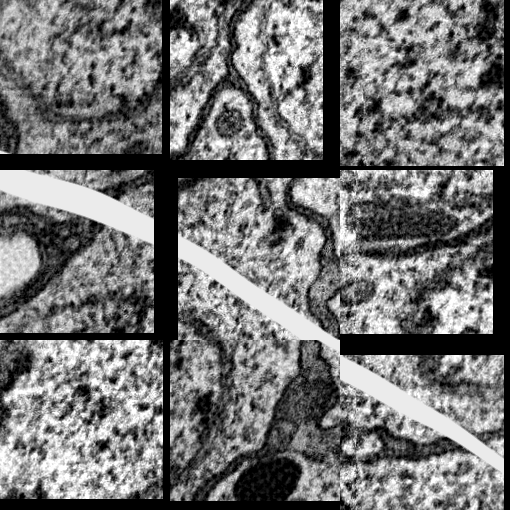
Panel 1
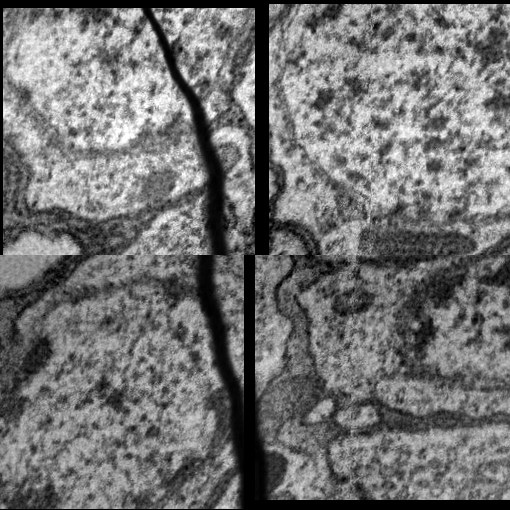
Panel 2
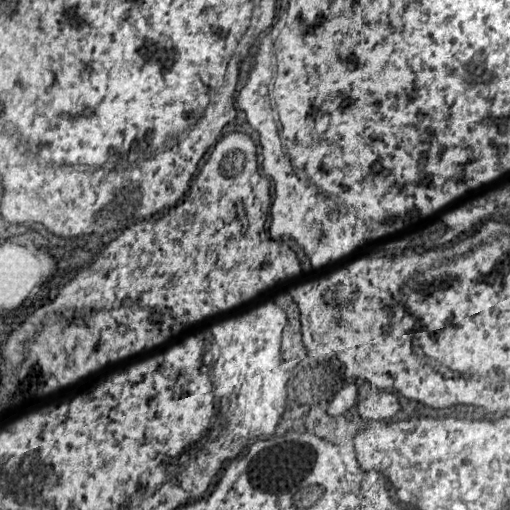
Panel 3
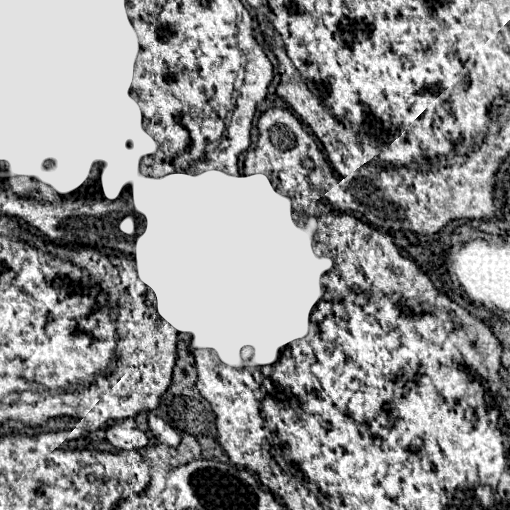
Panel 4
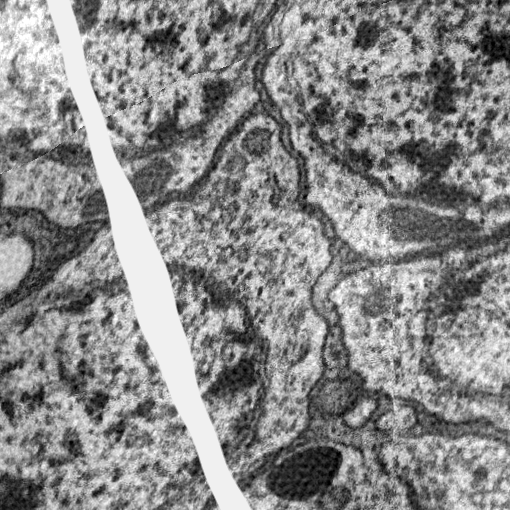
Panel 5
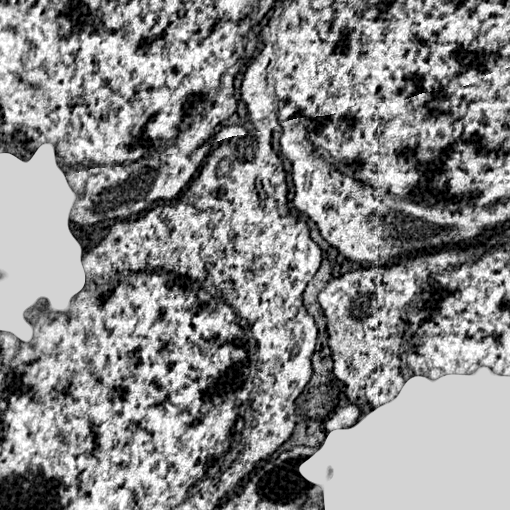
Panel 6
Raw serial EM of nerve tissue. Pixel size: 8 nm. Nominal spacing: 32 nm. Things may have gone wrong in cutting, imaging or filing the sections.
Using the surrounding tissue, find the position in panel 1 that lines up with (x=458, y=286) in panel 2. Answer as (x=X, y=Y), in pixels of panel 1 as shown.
(x=456, y=277)

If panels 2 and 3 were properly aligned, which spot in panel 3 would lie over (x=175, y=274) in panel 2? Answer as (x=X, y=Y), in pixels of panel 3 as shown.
(x=157, y=301)

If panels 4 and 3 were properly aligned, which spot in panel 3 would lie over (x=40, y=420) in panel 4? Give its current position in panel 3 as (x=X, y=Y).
(x=486, y=412)

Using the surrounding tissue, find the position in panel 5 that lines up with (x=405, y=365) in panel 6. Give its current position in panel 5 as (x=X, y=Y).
(x=422, y=359)

